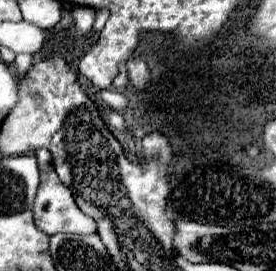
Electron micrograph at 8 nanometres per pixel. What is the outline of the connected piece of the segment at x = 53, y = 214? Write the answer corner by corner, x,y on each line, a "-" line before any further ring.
39,149
37,153
37,163
39,163
39,169
41,173
47,175
47,183
39,185
39,195
35,199
35,225
45,233
45,235
55,235
55,233
79,233
79,235
93,235
97,233
97,223
87,217
77,205
75,205
75,199
73,199
73,193
69,187
65,187
55,169
53,169
53,163
51,163
51,153
47,149

